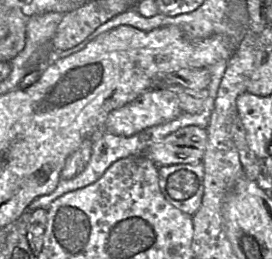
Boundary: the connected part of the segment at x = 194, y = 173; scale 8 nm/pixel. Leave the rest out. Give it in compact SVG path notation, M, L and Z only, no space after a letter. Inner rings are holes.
M203 164L158 166L158 174L164 198L181 212L194 215L204 194Z

